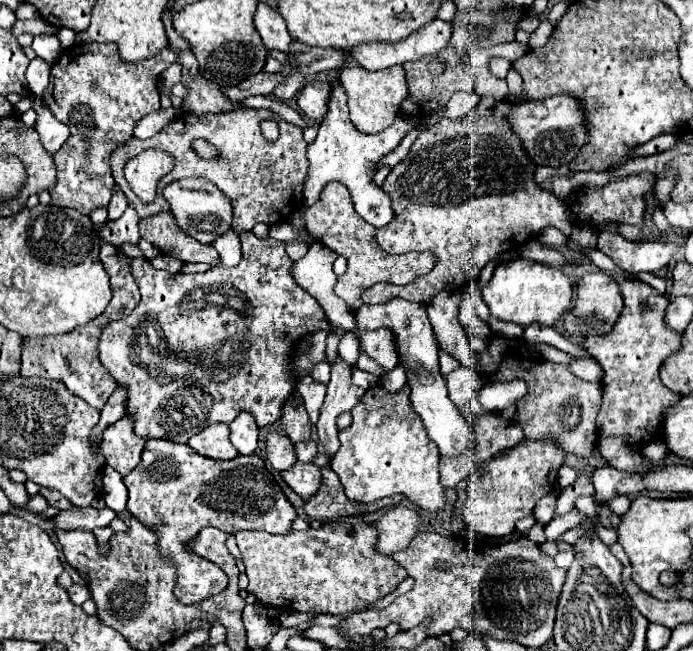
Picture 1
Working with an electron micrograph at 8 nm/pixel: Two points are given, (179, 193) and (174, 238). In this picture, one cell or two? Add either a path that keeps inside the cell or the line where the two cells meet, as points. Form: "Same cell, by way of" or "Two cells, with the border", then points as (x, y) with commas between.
Two cells, with the border (170, 211), (170, 215), (177, 219), (177, 224), (179, 228), (182, 228), (182, 231), (199, 240), (201, 244), (212, 245)

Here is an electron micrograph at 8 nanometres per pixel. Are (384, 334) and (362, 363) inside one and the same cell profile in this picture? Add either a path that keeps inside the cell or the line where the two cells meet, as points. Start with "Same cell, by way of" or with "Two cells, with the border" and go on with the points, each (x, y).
Two cells, with the border (361, 351), (365, 351), (371, 358), (373, 358), (373, 360), (375, 360), (375, 362), (377, 362), (377, 364), (381, 366), (385, 374)

